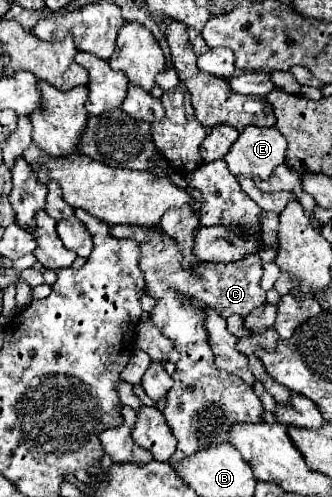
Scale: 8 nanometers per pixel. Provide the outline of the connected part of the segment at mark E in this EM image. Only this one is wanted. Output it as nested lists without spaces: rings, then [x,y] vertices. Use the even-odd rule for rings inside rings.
[[[246,127],[232,151],[224,157],[228,169],[236,177],[268,179],[282,165],[286,155],[286,139],[274,127]]]

